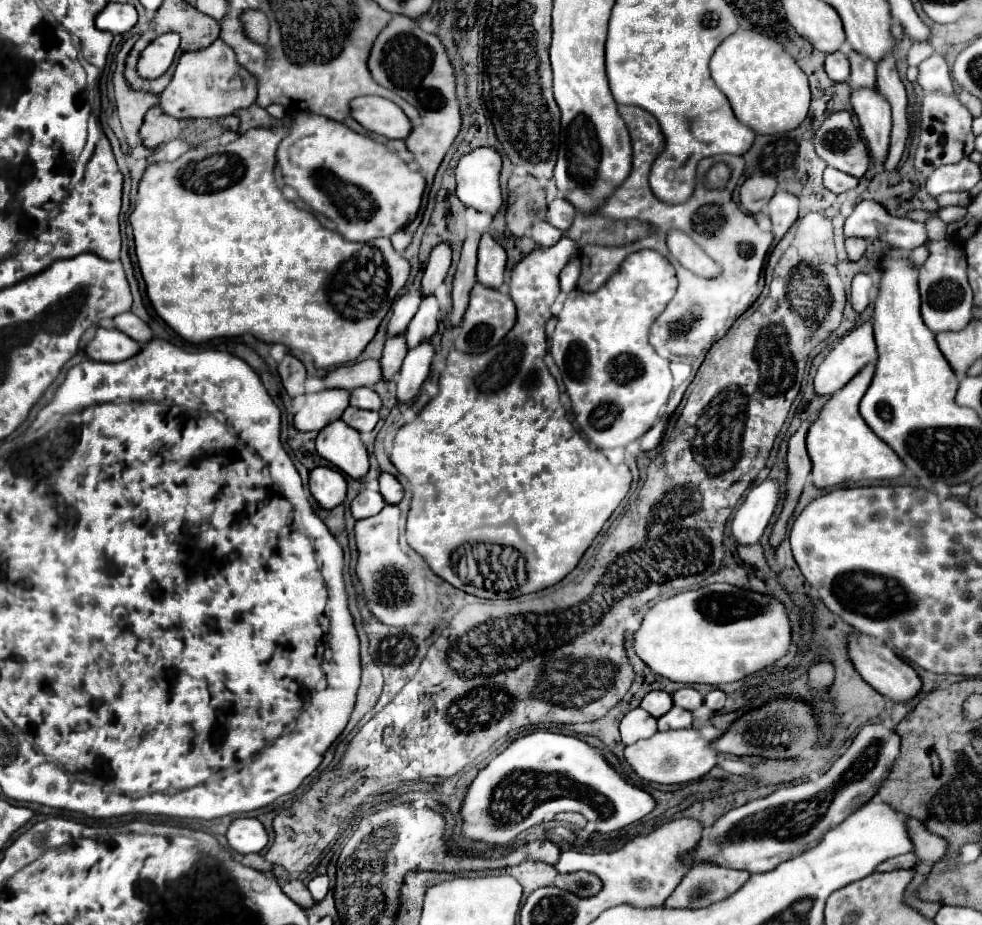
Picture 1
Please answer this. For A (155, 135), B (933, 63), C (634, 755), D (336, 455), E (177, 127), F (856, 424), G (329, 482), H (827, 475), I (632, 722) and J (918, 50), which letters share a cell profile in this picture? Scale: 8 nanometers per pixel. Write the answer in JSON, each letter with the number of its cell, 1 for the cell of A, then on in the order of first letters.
{"A":1,"B":2,"C":3,"D":4,"E":1,"F":5,"G":6,"H":5,"I":7,"J":8}

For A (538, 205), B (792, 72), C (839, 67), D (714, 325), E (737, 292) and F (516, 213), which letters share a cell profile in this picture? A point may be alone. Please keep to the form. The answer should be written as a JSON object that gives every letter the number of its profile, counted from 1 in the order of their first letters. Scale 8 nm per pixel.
{"A":1,"B":2,"C":3,"D":4,"E":4,"F":1}

